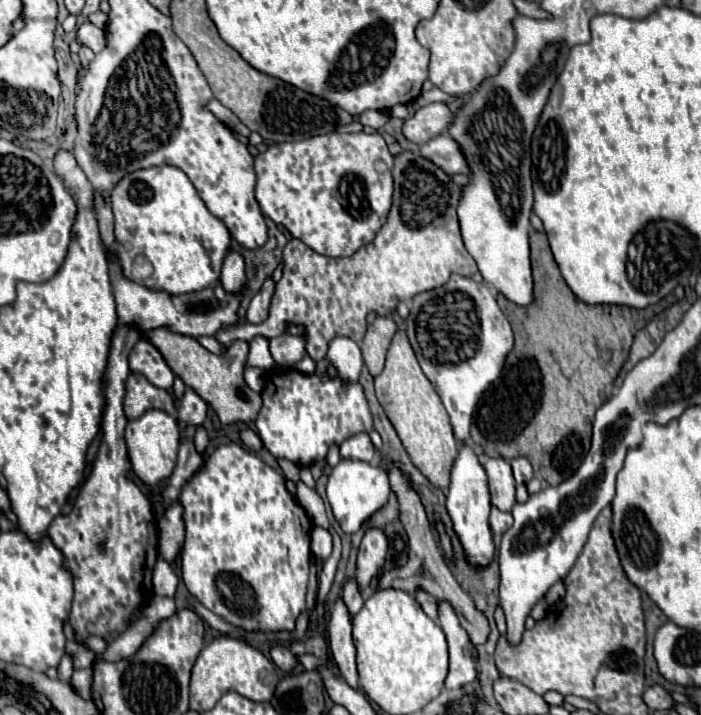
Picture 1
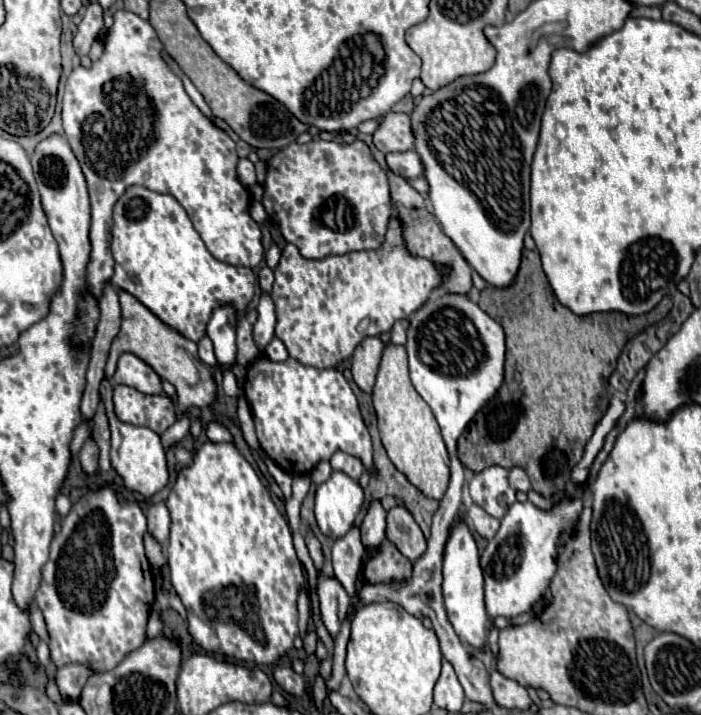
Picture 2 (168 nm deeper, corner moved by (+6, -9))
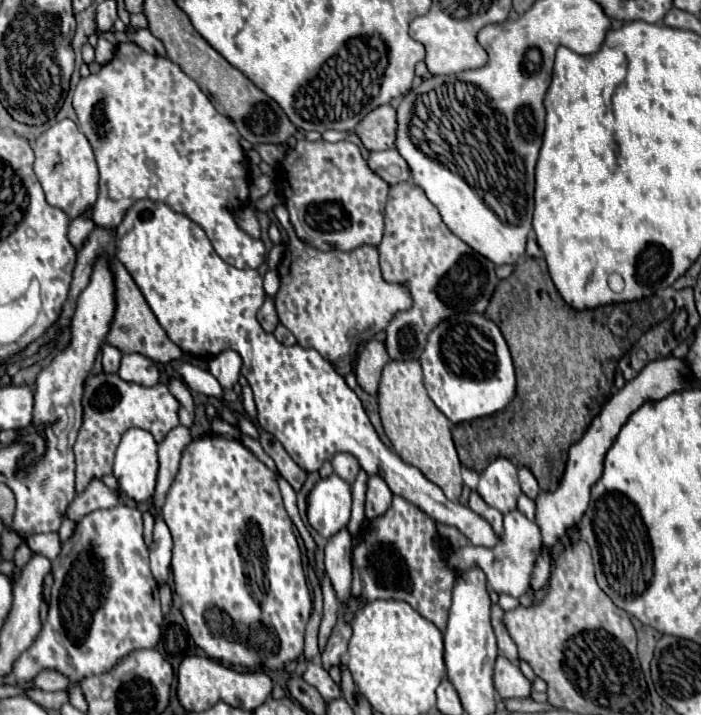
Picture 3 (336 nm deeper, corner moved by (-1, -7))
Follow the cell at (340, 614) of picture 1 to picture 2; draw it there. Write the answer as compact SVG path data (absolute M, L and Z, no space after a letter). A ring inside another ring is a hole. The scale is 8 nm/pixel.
M324 573L318 575L318 597L320 597L320 611L322 621L332 637L336 637L340 623L346 619L350 607L350 595L342 587L336 577L326 577Z

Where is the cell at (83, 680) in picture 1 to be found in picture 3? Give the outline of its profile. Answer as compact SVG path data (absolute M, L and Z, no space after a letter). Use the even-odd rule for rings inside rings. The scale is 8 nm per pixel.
M43 671L35 677L33 685L43 691L65 691L71 685L71 681L67 681L67 677L63 677L63 673L59 671Z

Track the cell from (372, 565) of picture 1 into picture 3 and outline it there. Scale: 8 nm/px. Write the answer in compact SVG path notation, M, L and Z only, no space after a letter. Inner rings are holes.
M369 477L367 483L367 503L365 503L365 515L369 521L375 517L381 517L391 507L393 493L387 487L387 483L381 477Z

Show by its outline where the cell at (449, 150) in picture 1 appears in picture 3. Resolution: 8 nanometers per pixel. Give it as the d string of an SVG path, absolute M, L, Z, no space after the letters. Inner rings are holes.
M397 149L371 153L367 163L389 185L395 185L395 183L411 179L411 171L407 169L407 161L403 161L403 157L399 157Z

